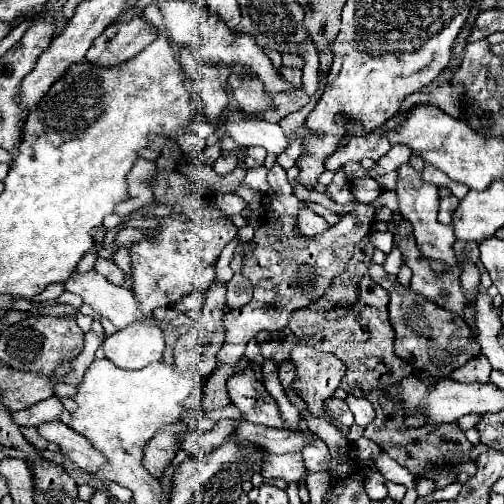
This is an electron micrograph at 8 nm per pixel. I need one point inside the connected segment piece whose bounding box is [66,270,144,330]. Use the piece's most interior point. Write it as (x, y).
(119, 305)

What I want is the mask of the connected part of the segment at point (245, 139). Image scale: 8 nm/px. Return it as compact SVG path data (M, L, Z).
M236 110L228 116L226 134L234 138L240 146L246 146L246 148L262 146L272 154L282 154L290 144L280 124L272 124L266 120L254 120Z

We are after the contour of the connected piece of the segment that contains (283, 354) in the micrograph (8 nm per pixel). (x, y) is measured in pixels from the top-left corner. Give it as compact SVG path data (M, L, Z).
M264 344L264 346L262 346L262 356L274 360L276 364L280 364L282 360L288 360L288 358L290 358L288 352L290 352L288 346L284 348L284 346L280 346L280 344Z

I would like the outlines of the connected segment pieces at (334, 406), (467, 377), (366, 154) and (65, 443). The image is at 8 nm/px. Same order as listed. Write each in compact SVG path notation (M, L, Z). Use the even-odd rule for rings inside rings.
M330 398L330 400L326 400L324 406L326 406L326 418L330 422L334 422L336 426L350 426L352 424L352 414L350 414L344 400Z
M484 354L476 356L476 358L470 358L462 368L454 370L452 372L452 380L458 380L458 382L490 382L490 372L492 372L492 364L488 362L488 358L484 358Z
M394 116L390 118L384 128L380 130L374 130L370 136L366 138L350 138L348 146L342 148L342 150L336 150L334 154L330 154L326 160L324 160L324 168L326 172L336 172L340 166L344 166L346 162L360 162L362 158L372 158L372 160L378 160L380 156L384 156L388 150L390 150L390 144L386 142L386 138L382 138L382 130L392 130L400 124L400 118Z
M46 422L38 426L40 434L44 438L48 438L50 442L56 442L60 446L60 450L72 460L76 462L82 470L86 472L98 472L102 468L108 466L108 460L104 458L104 454L100 454L92 442L88 438L82 438L82 434L78 434L76 430L72 430L70 426L58 422Z

